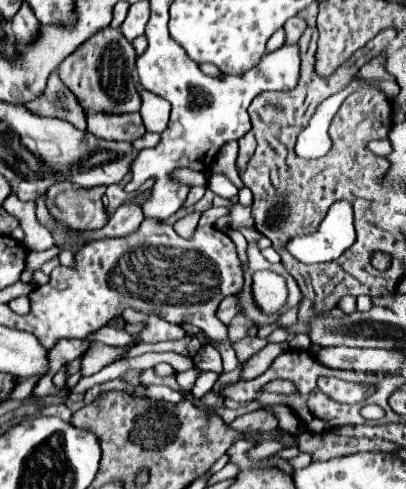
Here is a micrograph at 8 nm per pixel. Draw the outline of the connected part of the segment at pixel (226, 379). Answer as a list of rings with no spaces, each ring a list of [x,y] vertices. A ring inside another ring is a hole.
[[[239,363],[239,365],[237,365],[237,369],[235,369],[235,371],[231,371],[231,373],[223,373],[223,375],[221,375],[221,377],[219,377],[219,379],[217,379],[217,381],[219,381],[219,383],[217,383],[217,385],[215,385],[215,387],[213,387],[213,391],[215,391],[215,393],[217,393],[217,395],[219,395],[219,397],[221,397],[221,393],[219,393],[219,389],[221,389],[221,387],[223,387],[223,385],[227,385],[227,383],[235,383],[235,381],[237,381],[237,379],[241,379],[241,371],[243,371],[243,365],[241,365],[241,363]]]

